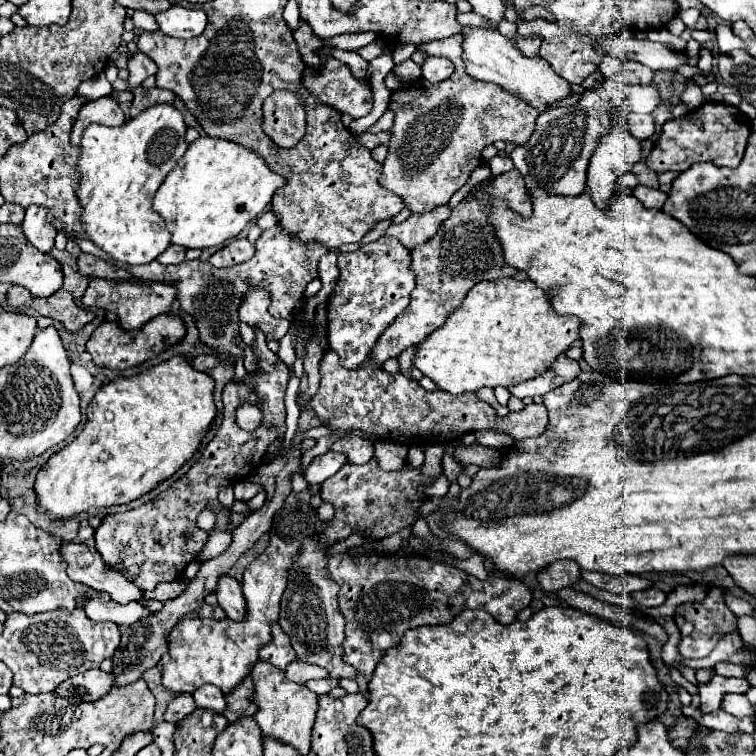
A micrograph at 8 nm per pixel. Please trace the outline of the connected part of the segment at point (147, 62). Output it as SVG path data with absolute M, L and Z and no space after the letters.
M142 51L134 53L134 57L130 59L130 89L140 85L146 77L150 77L154 73L156 73L156 63Z

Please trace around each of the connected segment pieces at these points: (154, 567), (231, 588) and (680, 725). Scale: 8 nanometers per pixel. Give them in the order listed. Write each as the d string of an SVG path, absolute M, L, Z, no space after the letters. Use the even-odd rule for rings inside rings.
M258 327L254 329L254 333L256 341L252 345L252 351L258 359L258 371L246 373L242 381L228 381L222 389L224 421L212 441L206 445L200 459L188 469L186 475L176 479L170 489L162 491L156 499L126 513L106 515L94 533L96 549L102 555L104 563L110 569L122 573L138 589L154 589L162 581L176 581L184 575L186 565L196 561L198 553L208 541L208 533L198 529L194 521L204 507L212 507L216 511L216 531L228 529L228 509L224 509L218 501L220 487L234 485L236 481L256 471L264 463L268 447L286 431L284 391L288 383L288 367L280 361L276 353L266 347L266 335ZM250 393L256 393L260 401L258 409L264 417L258 429L244 431L236 425L236 409L248 403L246 399ZM270 425L276 425L276 431L270 429Z
M228 575L220 577L216 597L218 597L220 607L226 611L228 619L242 621L246 617L246 599L244 599L242 587L236 579L232 579Z
M678 719L678 723L670 729L670 743L678 749L686 749L692 735L694 735L694 729L696 729L696 721L694 719ZM674 731L674 733L672 733Z

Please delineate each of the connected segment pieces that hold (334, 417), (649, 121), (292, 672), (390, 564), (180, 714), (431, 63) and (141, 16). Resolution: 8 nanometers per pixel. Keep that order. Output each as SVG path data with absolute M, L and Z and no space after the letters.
M328 349L320 363L320 387L318 393L306 401L306 407L316 413L320 423L328 427L332 433L316 441L312 449L302 453L302 467L318 455L324 455L334 441L346 437L350 431L362 431L370 441L392 441L406 447L430 447L430 445L446 445L458 441L464 433L494 429L498 433L506 433L514 439L536 437L546 427L546 407L544 405L526 405L522 411L510 411L506 417L498 417L496 409L480 401L474 393L440 393L440 391L424 391L416 379L406 375L388 373L382 367L376 367L372 359L366 359L356 369L346 369L338 363L338 353Z
M630 113L628 127L636 139L650 139L654 135L654 117L652 115L640 115Z
M292 661L286 669L286 677L298 685L304 685L308 679L318 679L324 677L324 669L322 667L312 667L310 663L300 663L300 661Z
M338 553L328 561L326 569L328 569L330 577L334 579L334 583L340 585L338 605L340 605L340 613L344 615L344 621L346 621L344 661L350 663L352 667L356 667L356 671L364 673L366 677L370 677L374 673L384 651L390 647L396 647L408 629L416 629L420 625L452 623L464 609L484 609L496 621L508 625L516 619L516 613L520 609L528 607L533 599L531 591L519 580L489 576L488 579L482 581L474 579L472 575L466 575L464 571L460 571L456 567L450 567L450 565L444 565L438 561L430 561L426 557L396 557L394 553L384 553L384 555L352 559L348 553Z
M178 695L166 709L166 715L164 719L168 723L180 723L186 715L190 715L192 711L196 709L196 703L194 703L194 697L192 695Z
M426 57L422 65L422 77L430 83L440 83L454 73L454 67L448 59L442 57Z
M134 9L134 15L132 15L132 21L138 29L142 31L158 31L158 23L154 19L152 13L144 11L144 9Z

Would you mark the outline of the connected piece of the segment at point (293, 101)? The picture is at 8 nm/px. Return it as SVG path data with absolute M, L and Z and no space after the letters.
M274 91L264 101L264 131L280 147L292 147L306 135L306 105L292 91Z

